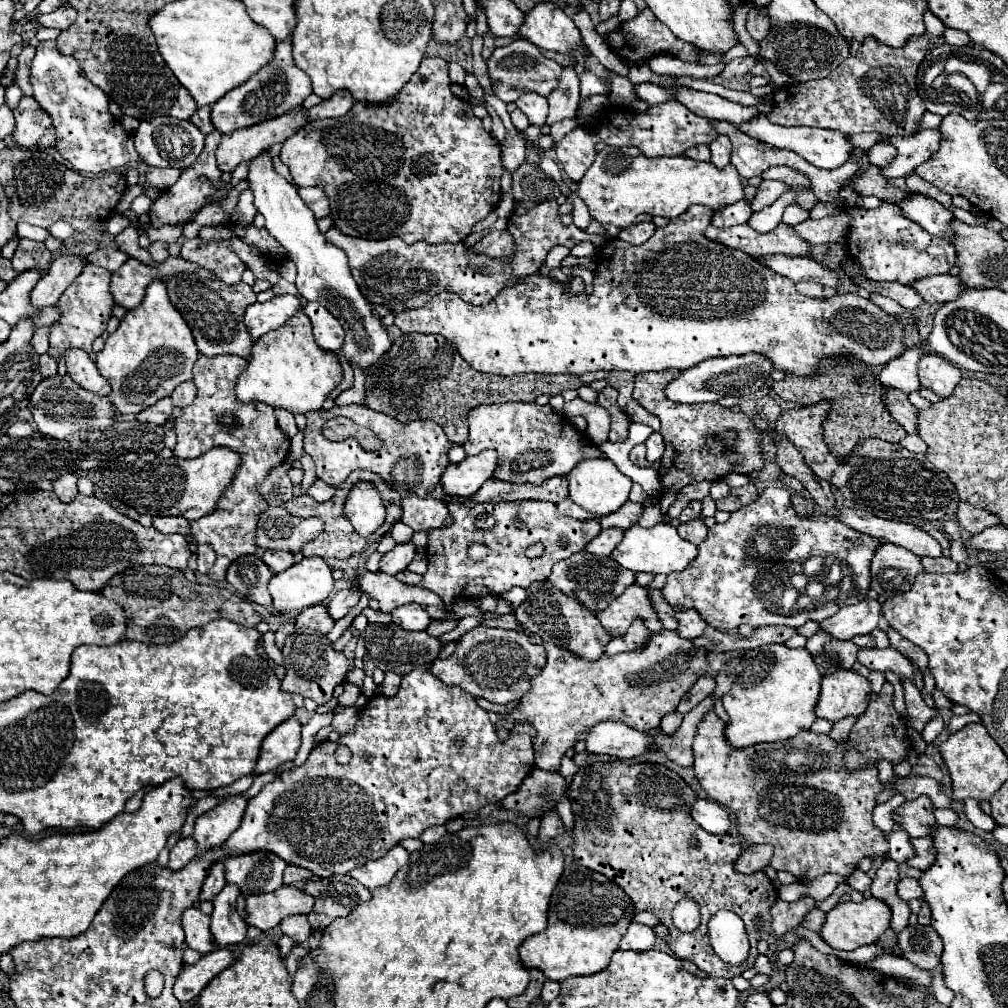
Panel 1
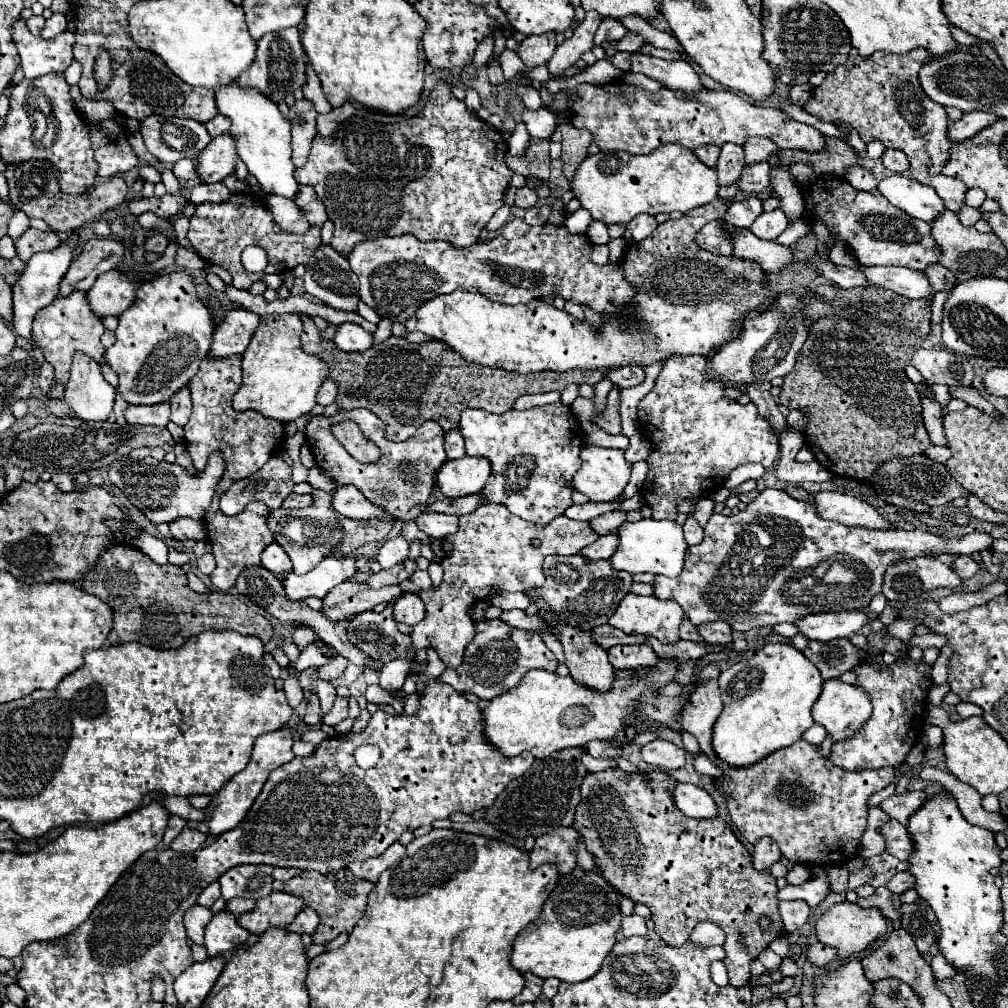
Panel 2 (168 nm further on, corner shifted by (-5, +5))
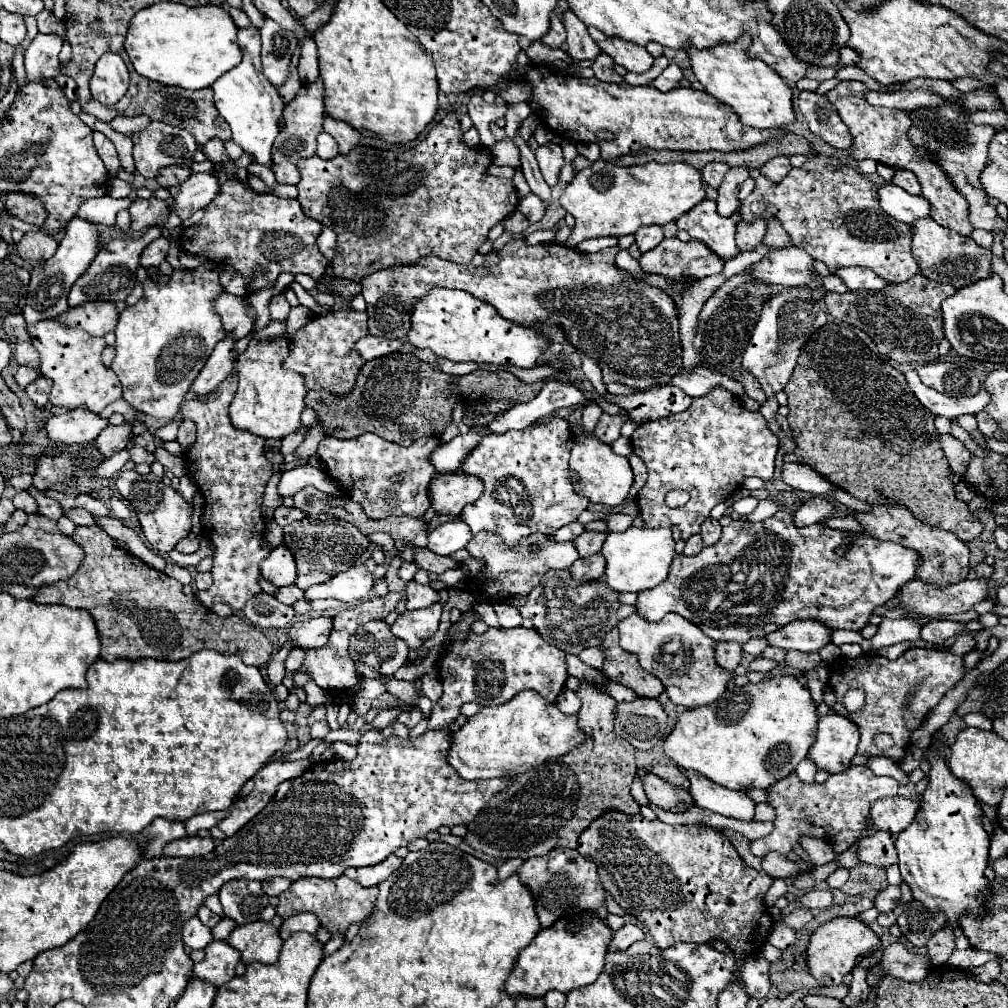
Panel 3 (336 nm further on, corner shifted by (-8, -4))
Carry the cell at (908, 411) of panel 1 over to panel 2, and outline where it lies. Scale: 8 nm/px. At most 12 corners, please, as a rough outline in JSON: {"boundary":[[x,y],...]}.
{"boundary":[[923,398],[923,422],[933,444],[949,446],[943,410]]}

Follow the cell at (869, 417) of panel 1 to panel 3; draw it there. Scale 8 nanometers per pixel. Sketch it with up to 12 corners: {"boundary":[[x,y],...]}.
{"boundary":[[850,327],[784,391],[796,451],[856,499],[962,541],[934,415]]}

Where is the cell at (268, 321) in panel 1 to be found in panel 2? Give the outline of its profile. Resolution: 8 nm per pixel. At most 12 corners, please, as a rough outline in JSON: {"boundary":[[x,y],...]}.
{"boundary":[[229,310],[209,348],[217,360],[243,354],[257,324],[249,310]]}

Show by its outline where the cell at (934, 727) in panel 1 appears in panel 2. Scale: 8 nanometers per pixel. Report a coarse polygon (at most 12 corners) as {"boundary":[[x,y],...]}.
{"boundary":[[933,684],[927,702],[939,706],[949,692],[949,684]]}

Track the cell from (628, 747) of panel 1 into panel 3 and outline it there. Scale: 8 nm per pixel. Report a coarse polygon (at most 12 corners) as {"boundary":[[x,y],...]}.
{"boundary":[[686,773],[700,807],[752,821],[756,803],[698,773]]}

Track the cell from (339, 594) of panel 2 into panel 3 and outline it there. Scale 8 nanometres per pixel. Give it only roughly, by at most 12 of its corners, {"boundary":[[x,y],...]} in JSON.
{"boundary":[[312,617],[290,627],[288,639],[304,649],[322,647],[330,617]]}

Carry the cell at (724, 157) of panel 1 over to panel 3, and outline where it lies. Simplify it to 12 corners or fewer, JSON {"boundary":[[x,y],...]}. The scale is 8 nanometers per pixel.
{"boundary":[[730,167],[718,187],[718,213],[730,217],[738,209],[740,185],[748,169]]}

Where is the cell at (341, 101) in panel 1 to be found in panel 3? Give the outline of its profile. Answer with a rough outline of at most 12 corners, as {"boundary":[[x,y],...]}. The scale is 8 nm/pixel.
{"boundary":[[326,131],[318,135],[316,155],[332,159],[338,155],[338,143]]}

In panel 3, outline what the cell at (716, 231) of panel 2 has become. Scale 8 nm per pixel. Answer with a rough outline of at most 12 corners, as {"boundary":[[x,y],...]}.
{"boundary":[[664,239],[638,261],[644,271],[704,279],[724,261],[702,241]]}

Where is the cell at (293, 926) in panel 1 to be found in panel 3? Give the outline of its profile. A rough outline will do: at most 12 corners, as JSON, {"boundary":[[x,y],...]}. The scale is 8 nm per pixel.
{"boundary":[[298,913],[282,923],[280,937],[288,939],[296,931],[316,933],[318,917]]}

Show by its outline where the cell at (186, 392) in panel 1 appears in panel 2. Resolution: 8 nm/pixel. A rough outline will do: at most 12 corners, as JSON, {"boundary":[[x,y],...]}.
{"boundary":[[187,388],[171,400],[171,422],[185,426],[191,416]]}

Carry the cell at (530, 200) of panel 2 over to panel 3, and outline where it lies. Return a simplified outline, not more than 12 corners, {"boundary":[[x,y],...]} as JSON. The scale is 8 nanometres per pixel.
{"boundary":[[518,209],[504,219],[506,231],[524,233],[528,229],[526,217]]}

